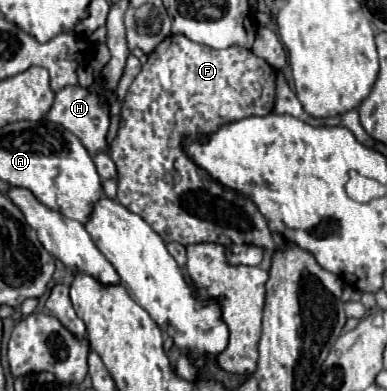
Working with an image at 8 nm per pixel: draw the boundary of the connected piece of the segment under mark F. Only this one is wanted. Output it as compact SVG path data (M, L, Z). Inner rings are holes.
M172 34L162 40L130 84L122 104L120 130L110 144L110 158L118 166L118 202L144 218L164 242L180 242L184 246L196 242L214 242L224 246L256 244L264 250L274 250L276 242L256 204L242 192L216 182L206 170L196 166L184 150L184 146L194 140L206 142L210 134L224 124L248 116L270 114L274 110L274 92L276 70L252 50L240 46L214 50L204 44L196 44L182 34Z

